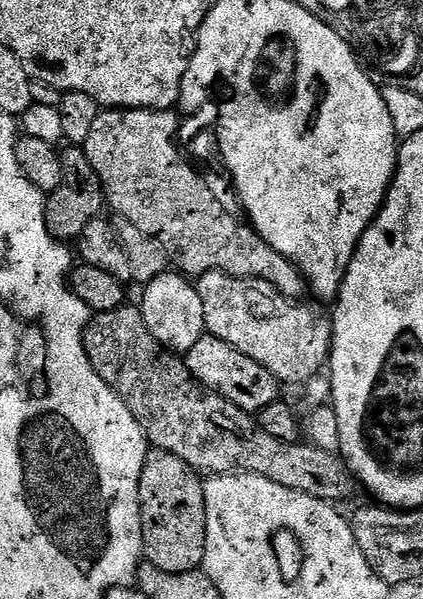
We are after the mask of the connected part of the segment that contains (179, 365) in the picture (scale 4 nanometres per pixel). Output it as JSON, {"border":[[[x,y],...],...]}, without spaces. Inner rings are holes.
{"border":[[[124,305],[109,313],[95,315],[83,332],[83,344],[93,369],[101,377],[101,381],[105,381],[105,385],[109,385],[111,390],[118,393],[121,401],[125,401],[129,413],[133,413],[133,417],[147,434],[148,444],[152,448],[173,453],[173,457],[181,457],[185,465],[189,465],[203,477],[236,473],[264,475],[269,481],[277,481],[277,485],[285,485],[285,489],[305,493],[314,499],[324,499],[332,505],[338,504],[338,499],[347,499],[357,491],[355,476],[338,454],[317,449],[307,441],[276,441],[236,403],[230,403],[228,399],[214,395],[206,387],[200,387],[199,382],[189,373],[186,362],[175,352],[162,347],[146,328],[140,308],[131,306]]]}

